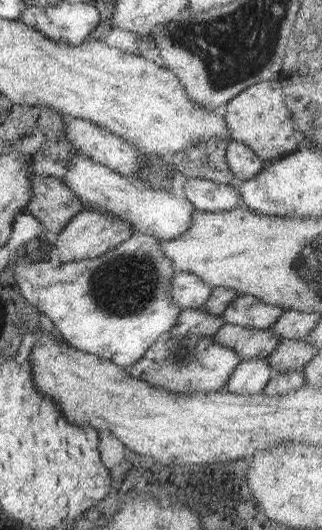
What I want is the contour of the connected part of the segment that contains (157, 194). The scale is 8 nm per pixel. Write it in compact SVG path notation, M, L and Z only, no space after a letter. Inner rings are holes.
M81 153L71 155L66 166L65 177L61 177L61 180L81 198L85 210L115 214L131 222L133 233L153 236L158 240L179 239L191 227L196 209L185 197L177 197L171 191L155 190L137 178L123 177Z

